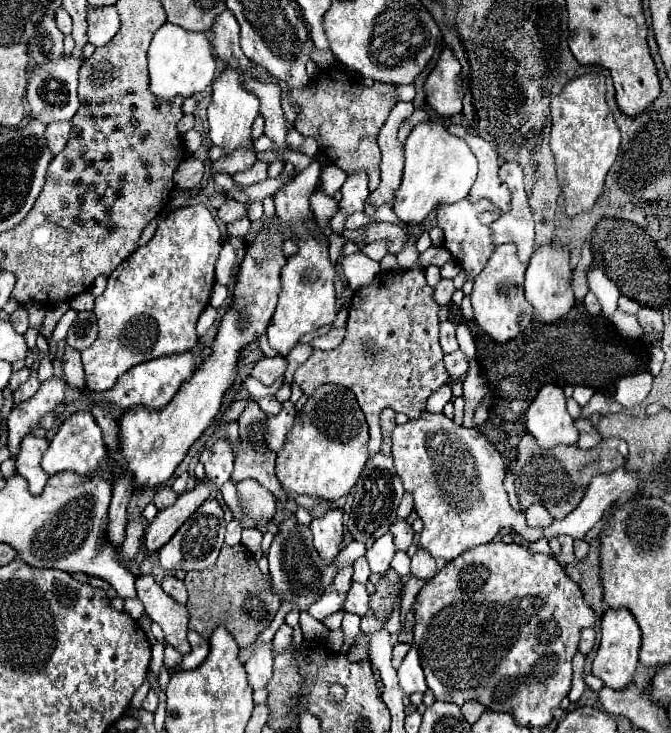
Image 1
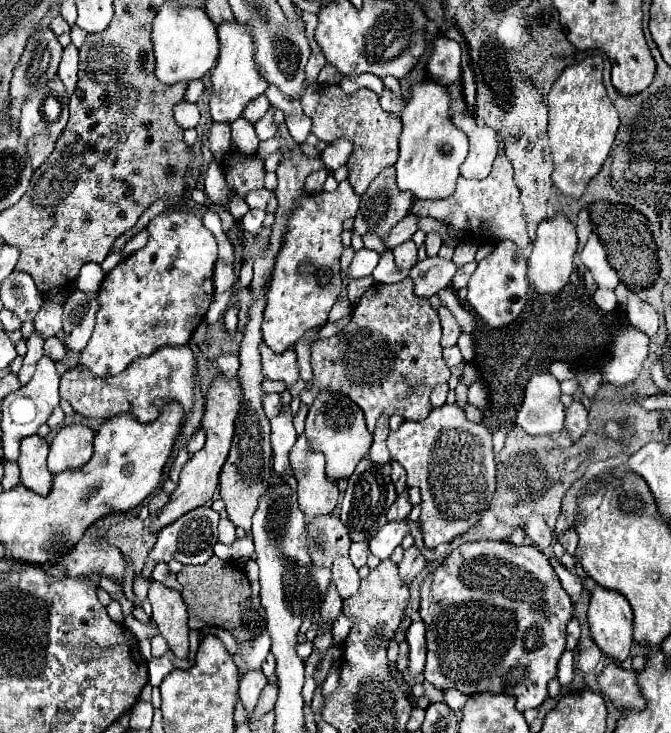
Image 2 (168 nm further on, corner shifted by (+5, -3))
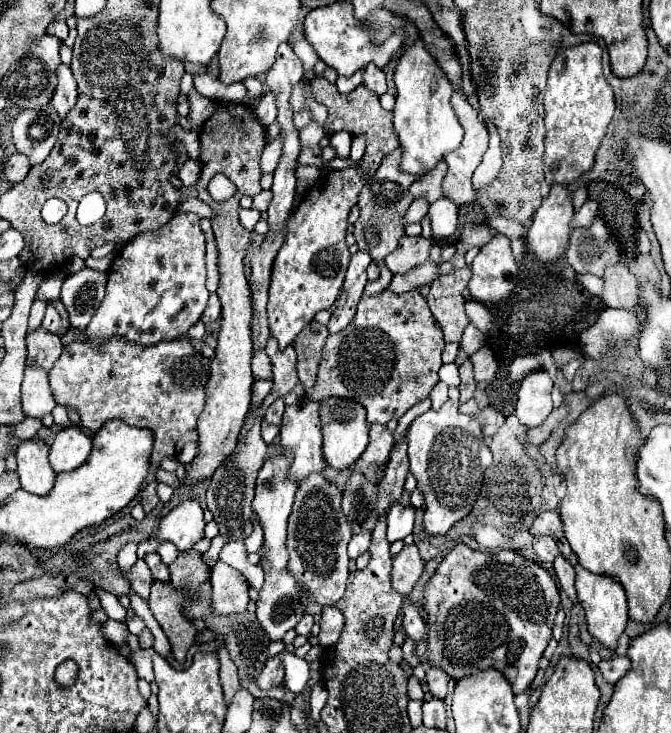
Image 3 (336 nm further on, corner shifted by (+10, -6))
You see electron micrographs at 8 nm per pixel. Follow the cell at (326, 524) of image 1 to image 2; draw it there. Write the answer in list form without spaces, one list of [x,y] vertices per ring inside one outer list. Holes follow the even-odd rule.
[[[298,435],[288,459],[298,481],[298,505],[306,521],[312,521],[316,515],[332,513],[338,501],[338,487],[324,473],[322,453],[308,445],[306,435]]]

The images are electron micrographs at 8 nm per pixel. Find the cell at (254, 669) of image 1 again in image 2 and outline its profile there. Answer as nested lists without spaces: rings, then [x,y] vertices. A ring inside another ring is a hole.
[[[248,671],[248,673],[244,675],[244,679],[240,681],[240,691],[238,691],[238,695],[240,695],[240,701],[242,701],[248,717],[254,713],[258,695],[260,695],[260,691],[262,691],[262,687],[264,687],[266,683],[268,683],[268,681],[266,681],[266,677],[264,677],[262,671]]]

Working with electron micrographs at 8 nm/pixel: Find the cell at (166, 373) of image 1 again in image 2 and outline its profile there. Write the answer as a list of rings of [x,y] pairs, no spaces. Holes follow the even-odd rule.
[[[162,347],[162,351],[154,351],[154,355],[142,357],[142,359],[134,359],[134,363],[130,363],[130,367],[126,367],[126,371],[118,373],[118,375],[106,375],[106,377],[94,377],[90,375],[90,371],[84,371],[84,367],[74,367],[68,369],[62,377],[60,377],[60,397],[66,399],[76,413],[84,415],[84,417],[94,417],[94,419],[112,419],[116,415],[122,413],[130,413],[134,415],[140,423],[150,423],[154,421],[160,413],[162,407],[170,401],[178,401],[184,407],[184,419],[182,423],[190,417],[192,407],[194,407],[194,395],[196,395],[196,383],[194,383],[194,371],[196,371],[196,361],[192,355],[192,349],[186,347]]]

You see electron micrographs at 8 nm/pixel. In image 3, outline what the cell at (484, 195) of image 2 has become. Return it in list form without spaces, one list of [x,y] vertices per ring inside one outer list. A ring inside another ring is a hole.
[[[441,162],[441,166],[437,166],[437,170],[429,174],[429,178],[416,180],[409,189],[413,198],[427,198],[429,204],[435,202],[438,199],[439,184],[445,178],[445,172],[447,172],[447,166],[445,162]]]

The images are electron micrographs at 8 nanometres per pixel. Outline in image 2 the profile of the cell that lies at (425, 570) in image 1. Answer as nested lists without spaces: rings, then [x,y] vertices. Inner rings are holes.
[[[412,545],[410,549],[404,551],[404,557],[402,557],[402,561],[398,563],[398,567],[400,567],[400,577],[402,577],[402,581],[404,581],[406,585],[410,585],[410,583],[414,581],[414,577],[426,567],[426,559],[424,559],[424,555],[416,549],[416,545]]]

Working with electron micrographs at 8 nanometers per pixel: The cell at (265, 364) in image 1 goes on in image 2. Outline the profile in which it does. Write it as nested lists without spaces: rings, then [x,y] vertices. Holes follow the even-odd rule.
[[[262,343],[260,351],[262,351],[264,377],[284,381],[288,387],[292,387],[300,379],[296,355],[292,349],[284,351],[284,353],[274,353],[270,347],[266,347],[266,343]]]

